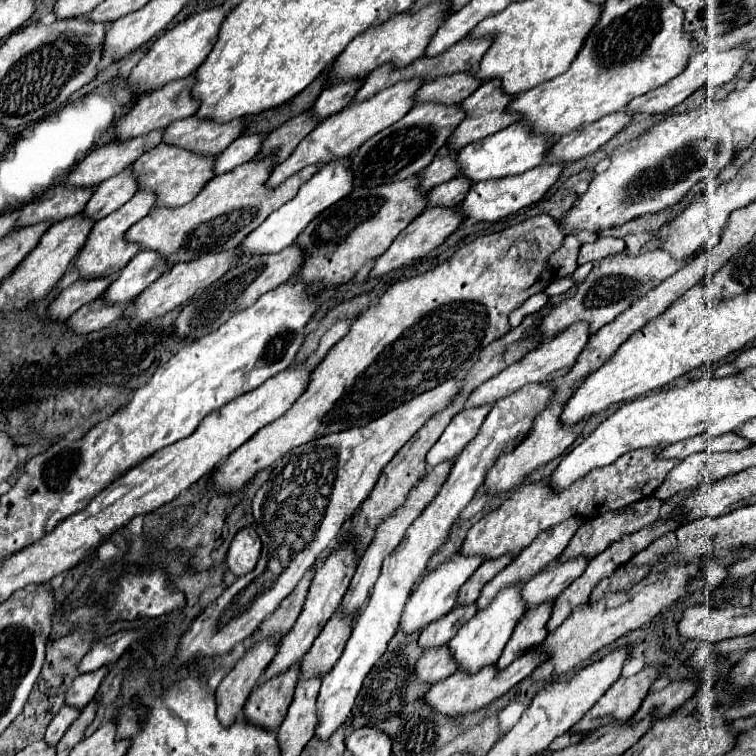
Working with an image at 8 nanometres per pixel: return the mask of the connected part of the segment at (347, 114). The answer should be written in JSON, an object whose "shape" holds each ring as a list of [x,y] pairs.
{"shape":[[[407,79],[403,83],[395,83],[395,87],[387,87],[387,91],[379,91],[379,95],[373,95],[371,99],[363,101],[363,103],[351,103],[345,109],[341,109],[339,113],[327,117],[325,121],[321,121],[295,149],[295,153],[291,153],[291,157],[283,163],[279,163],[279,167],[273,169],[267,185],[269,187],[277,187],[279,183],[283,183],[287,177],[291,177],[293,173],[301,171],[307,165],[313,163],[329,163],[335,159],[343,159],[349,157],[353,151],[357,151],[369,137],[377,135],[379,131],[383,131],[385,127],[397,123],[401,117],[405,117],[413,107],[415,107],[415,93],[417,89],[423,85],[423,79]]]}

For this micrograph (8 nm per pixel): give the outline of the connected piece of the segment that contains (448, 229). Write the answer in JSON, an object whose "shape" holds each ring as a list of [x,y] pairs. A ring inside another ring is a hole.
{"shape":[[[431,207],[431,209],[423,211],[423,215],[419,215],[407,229],[403,229],[395,237],[391,247],[377,259],[377,263],[375,263],[375,267],[373,267],[373,271],[369,275],[379,277],[379,275],[385,275],[385,273],[389,273],[393,269],[411,265],[415,259],[427,255],[431,249],[441,245],[461,223],[463,223],[463,219],[459,219],[459,215],[455,215],[455,207]]]}

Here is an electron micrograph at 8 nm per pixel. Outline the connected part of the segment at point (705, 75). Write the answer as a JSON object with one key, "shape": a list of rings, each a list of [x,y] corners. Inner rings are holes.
{"shape":[[[735,47],[731,51],[709,51],[709,49],[701,49],[697,55],[693,55],[689,59],[689,65],[685,67],[685,71],[677,77],[673,77],[671,81],[667,81],[663,87],[657,87],[655,91],[647,91],[647,95],[641,95],[641,97],[635,97],[627,109],[633,111],[635,115],[637,113],[643,113],[643,115],[657,115],[657,113],[667,113],[669,109],[673,109],[675,105],[683,103],[689,95],[693,95],[697,89],[701,87],[723,87],[725,83],[729,83],[737,71],[741,69],[741,65],[745,63],[747,59],[747,53],[749,49],[747,47]]]}

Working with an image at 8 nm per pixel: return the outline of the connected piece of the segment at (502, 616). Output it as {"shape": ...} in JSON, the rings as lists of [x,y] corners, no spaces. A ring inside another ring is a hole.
{"shape":[[[519,581],[519,583],[513,583],[511,587],[505,587],[501,589],[495,599],[485,607],[485,609],[479,609],[459,631],[457,635],[449,641],[449,649],[451,649],[451,655],[453,659],[459,663],[459,669],[461,671],[467,671],[467,673],[475,673],[479,671],[481,667],[485,665],[491,665],[491,663],[497,663],[499,655],[503,653],[503,647],[507,645],[507,639],[511,639],[511,631],[515,629],[515,623],[519,623],[525,615],[525,603],[523,603],[523,597],[521,597],[521,589],[523,589],[525,581]]]}

